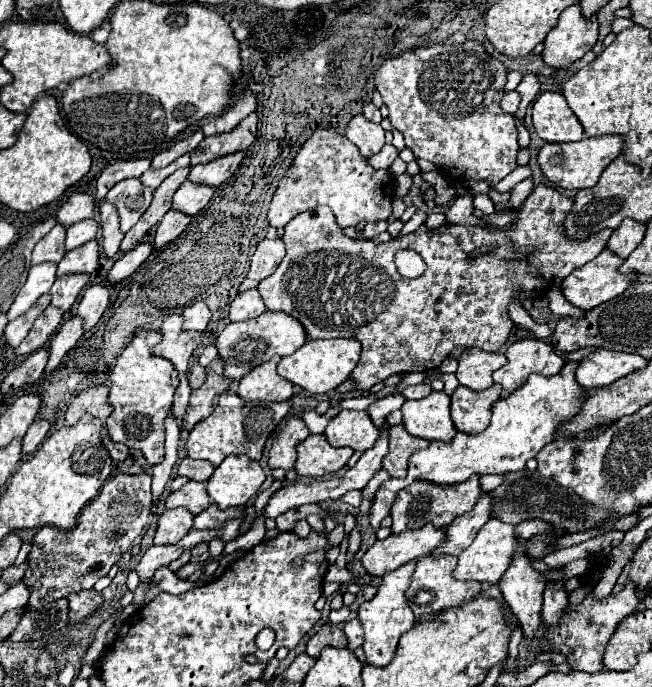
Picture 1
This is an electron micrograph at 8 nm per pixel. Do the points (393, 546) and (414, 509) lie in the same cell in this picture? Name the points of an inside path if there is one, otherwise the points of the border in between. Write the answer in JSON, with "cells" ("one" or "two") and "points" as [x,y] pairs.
{"cells":"two","points":[[392,533],[400,534],[407,530],[420,530],[423,526],[430,523],[435,528],[444,529]]}

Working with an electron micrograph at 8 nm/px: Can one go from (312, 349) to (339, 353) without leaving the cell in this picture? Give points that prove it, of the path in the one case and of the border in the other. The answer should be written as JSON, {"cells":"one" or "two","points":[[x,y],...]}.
{"cells":"one","points":[[325,349]]}

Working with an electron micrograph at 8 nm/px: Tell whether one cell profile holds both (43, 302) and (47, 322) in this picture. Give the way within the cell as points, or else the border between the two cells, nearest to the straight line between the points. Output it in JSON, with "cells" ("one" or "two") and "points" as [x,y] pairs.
{"cells":"two","points":[[14,349],[23,342],[39,314],[42,314],[45,308],[50,305]]}

